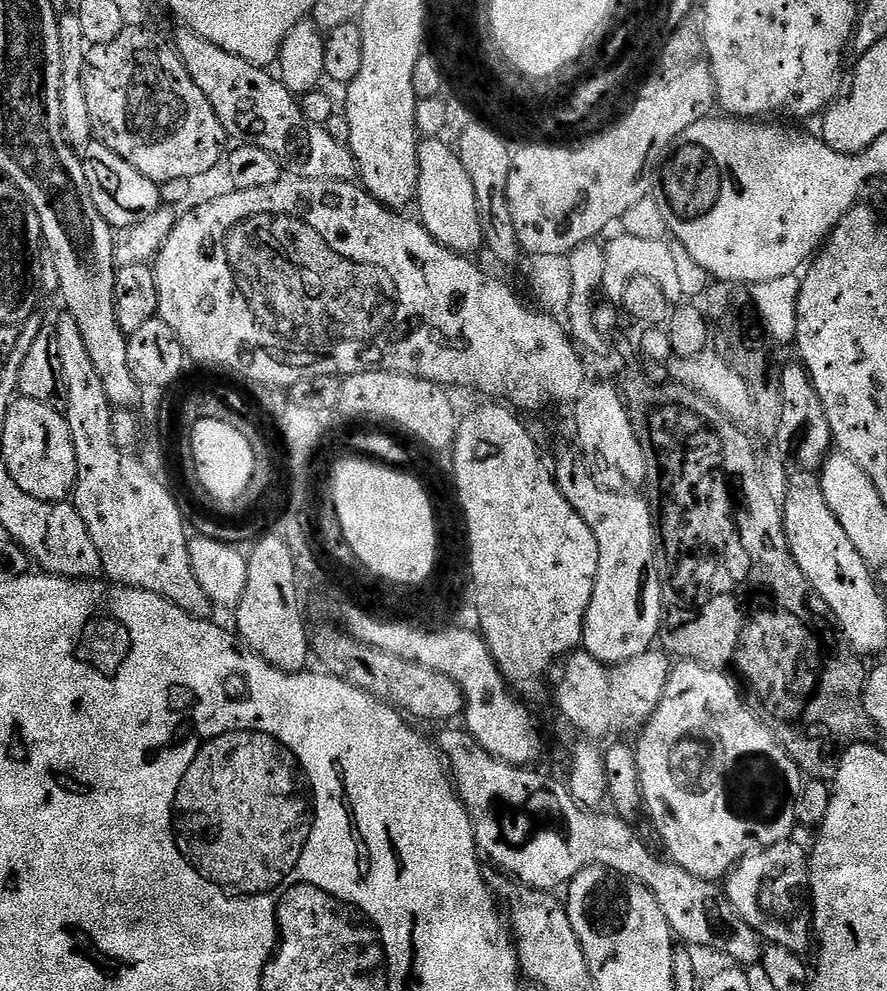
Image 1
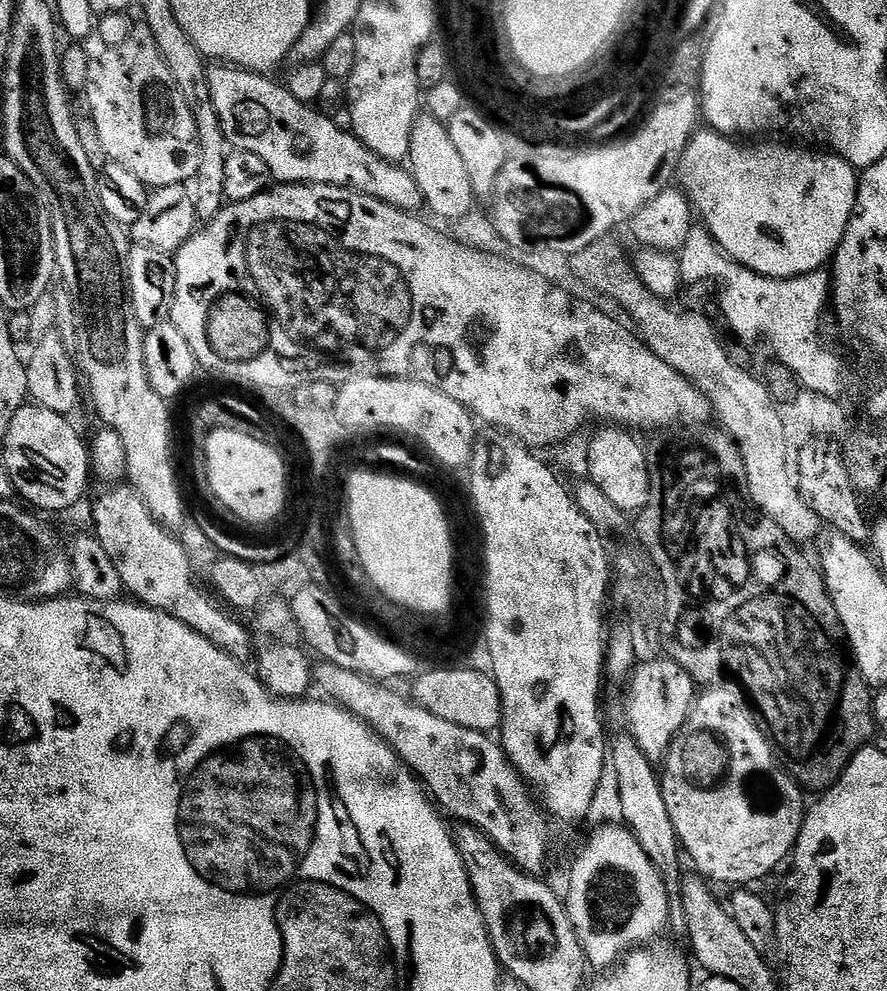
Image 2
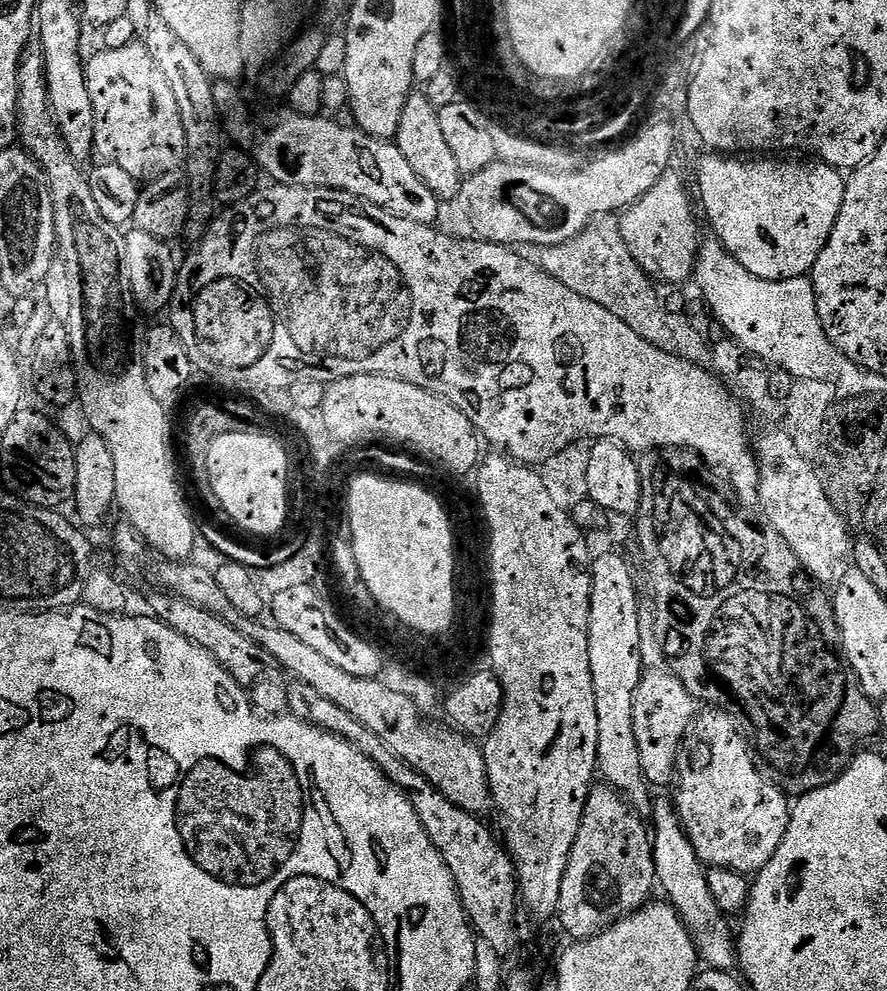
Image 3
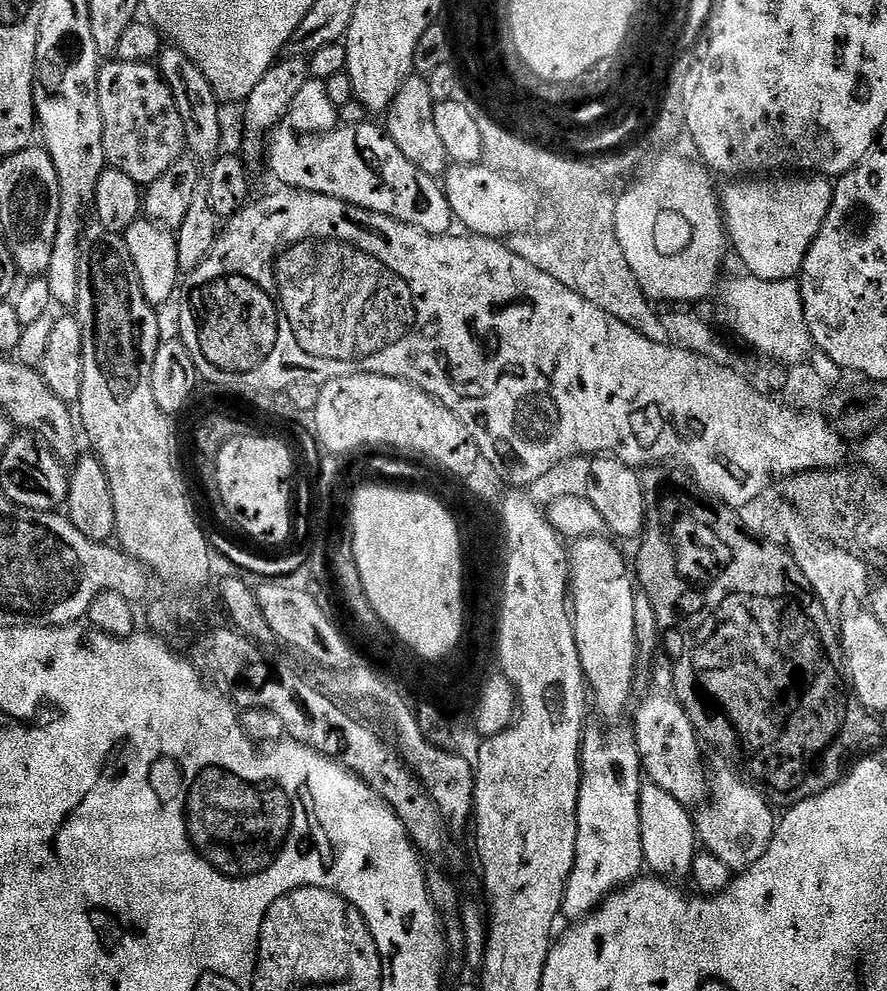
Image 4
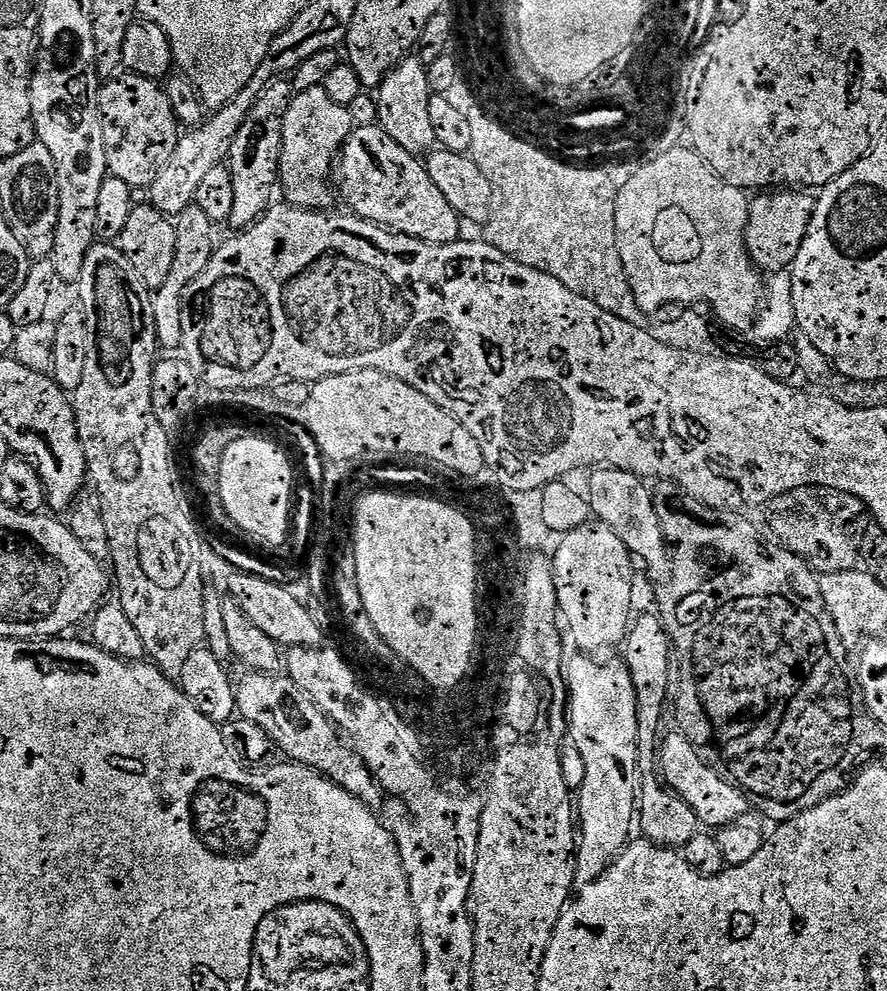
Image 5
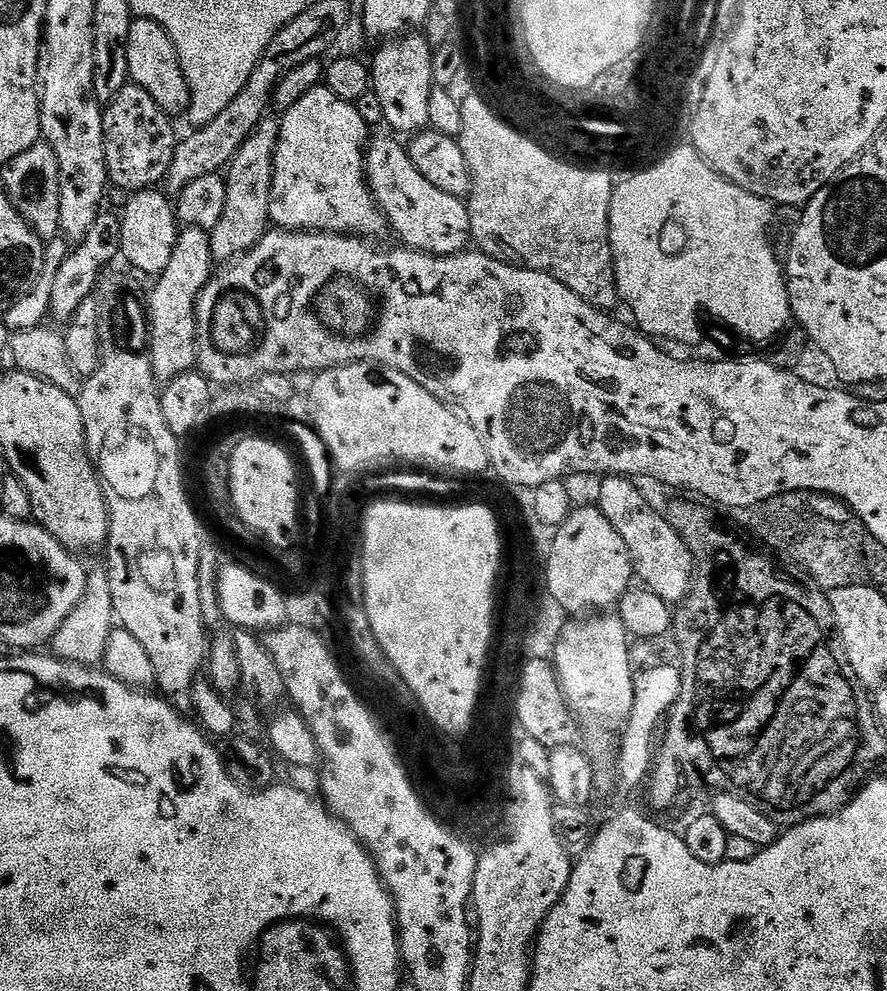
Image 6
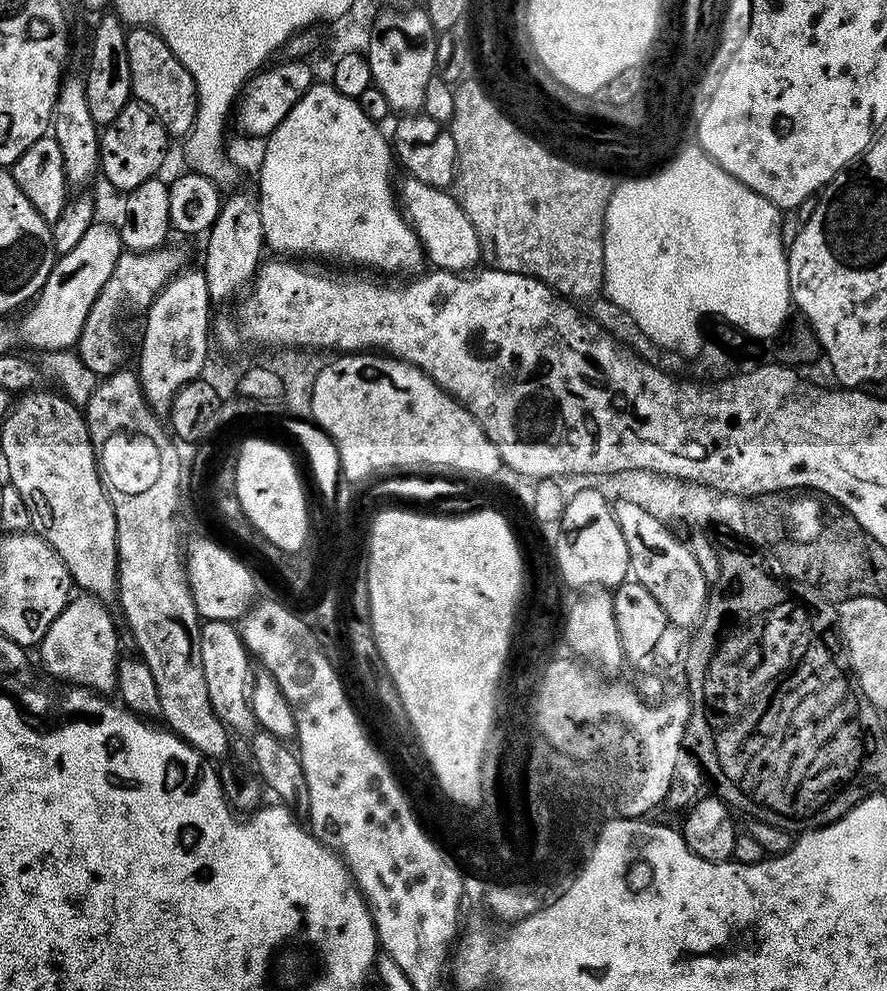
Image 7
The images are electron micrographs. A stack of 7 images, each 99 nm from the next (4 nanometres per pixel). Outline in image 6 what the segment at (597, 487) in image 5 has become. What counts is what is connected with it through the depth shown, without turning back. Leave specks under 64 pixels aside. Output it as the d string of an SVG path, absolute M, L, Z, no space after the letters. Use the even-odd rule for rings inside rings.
M605 475L600 484L598 507L602 515L612 523L614 530L626 542L632 555L634 572L644 579L643 587L653 592L669 606L679 605L688 597L694 579L694 557L682 538L670 526L667 515L655 508L636 489L635 479L627 476Z

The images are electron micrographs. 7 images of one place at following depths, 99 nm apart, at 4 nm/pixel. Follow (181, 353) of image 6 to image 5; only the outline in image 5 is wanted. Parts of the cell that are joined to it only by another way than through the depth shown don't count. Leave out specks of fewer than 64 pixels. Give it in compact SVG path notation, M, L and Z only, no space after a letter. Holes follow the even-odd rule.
M196 203L190 205L186 210L182 210L182 214L175 217L174 223L176 226L174 263L170 266L170 274L166 278L166 282L160 288L155 289L152 301L154 322L156 323L156 339L161 349L179 349L181 347L182 294L184 288L190 286L190 282L194 282L194 278L198 278L198 274L202 274L202 270L206 270L212 253L218 247L217 229L214 227L212 220L206 218L206 214Z

